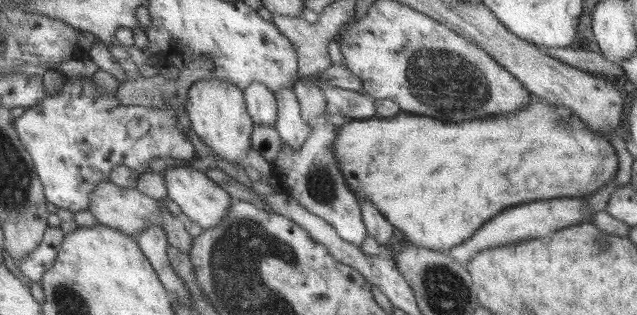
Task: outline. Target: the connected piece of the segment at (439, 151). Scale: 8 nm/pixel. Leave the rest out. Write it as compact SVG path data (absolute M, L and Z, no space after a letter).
M535 99L523 110L480 118L474 126L438 122L403 111L392 118L351 119L338 128L332 147L348 187L359 198L368 236L387 246L396 227L415 246L445 252L468 241L482 224L510 206L524 200L532 202L532 198L588 197L608 184L618 171L618 154L606 137L586 127L570 108Z

